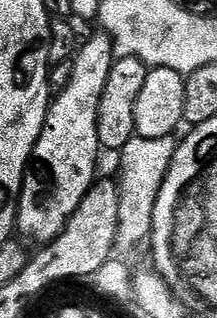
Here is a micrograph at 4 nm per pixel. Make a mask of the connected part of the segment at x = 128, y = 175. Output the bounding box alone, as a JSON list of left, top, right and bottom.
[116,135,178,252]

